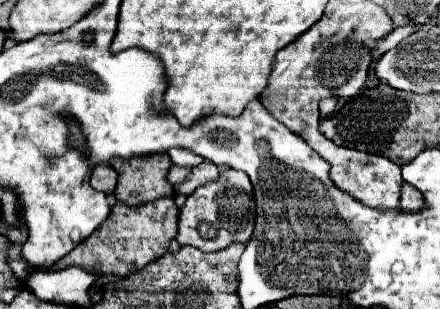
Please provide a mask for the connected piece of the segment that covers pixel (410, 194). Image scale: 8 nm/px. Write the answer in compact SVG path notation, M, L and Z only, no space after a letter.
M403 184L401 186L401 202L399 202L399 208L401 210L407 210L407 212L413 212L413 210L419 210L423 206L423 196L421 192L411 186L411 184Z

